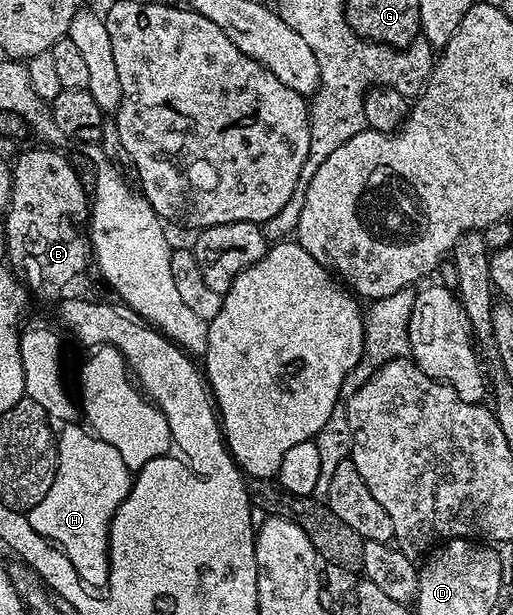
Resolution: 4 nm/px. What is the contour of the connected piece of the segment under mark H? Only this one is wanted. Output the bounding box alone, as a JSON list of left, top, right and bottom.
[29,424,132,588]

